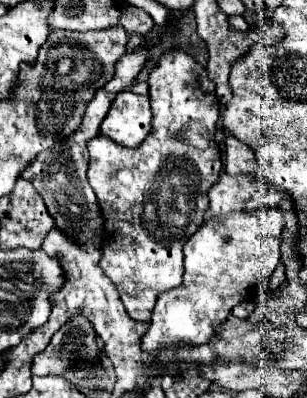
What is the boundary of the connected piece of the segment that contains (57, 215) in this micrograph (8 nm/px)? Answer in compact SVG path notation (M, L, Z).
M140 47L134 53L126 53L116 63L114 77L94 93L92 101L86 107L86 117L82 119L82 125L70 137L66 137L64 143L58 143L54 149L42 151L20 175L36 187L36 191L42 195L42 199L48 207L48 213L56 221L58 229L70 233L70 237L74 237L74 241L90 241L90 237L96 237L102 231L102 213L100 213L96 195L86 179L86 171L88 171L86 143L98 135L100 123L102 123L104 115L108 113L108 109L114 101L114 95L118 95L120 91L124 91L128 85L134 83L136 75L142 71L146 59L148 59L148 51L144 47Z

